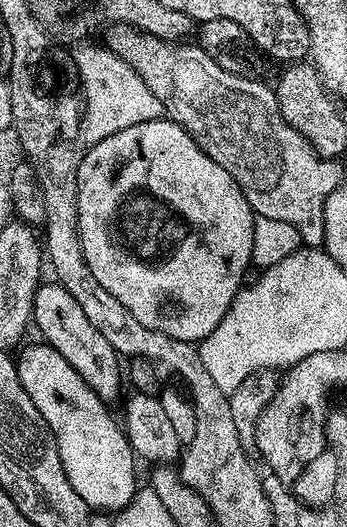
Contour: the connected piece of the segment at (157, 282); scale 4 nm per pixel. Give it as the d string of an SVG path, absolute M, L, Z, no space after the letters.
M167 116L147 120L143 124L135 124L132 128L123 128L123 132L115 132L115 136L107 136L99 144L88 147L84 151L81 163L79 164L79 232L81 233L81 243L83 244L83 256L87 256L87 264L91 268L91 276L139 320L139 324L147 324L155 332L163 332L163 336L175 336L175 340L183 340L200 344L227 316L231 304L235 300L237 291L241 289L246 281L245 269L251 266L251 236L253 235L254 213L247 204L239 184L231 180L231 172L227 168L219 168L207 152L195 144L191 137L178 122L171 121Z

